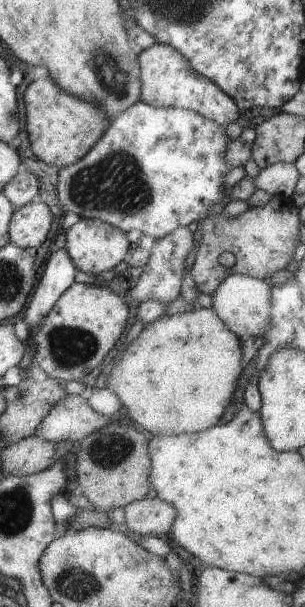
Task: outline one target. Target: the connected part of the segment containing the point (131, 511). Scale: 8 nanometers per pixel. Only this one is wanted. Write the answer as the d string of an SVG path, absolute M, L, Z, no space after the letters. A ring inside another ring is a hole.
M157 496L141 498L124 508L128 532L166 538L176 518L176 507Z

